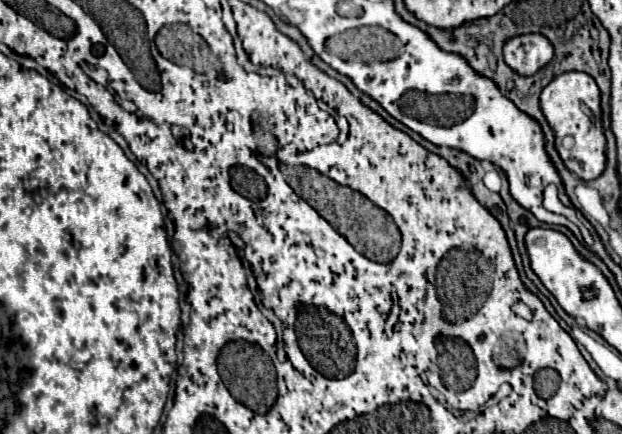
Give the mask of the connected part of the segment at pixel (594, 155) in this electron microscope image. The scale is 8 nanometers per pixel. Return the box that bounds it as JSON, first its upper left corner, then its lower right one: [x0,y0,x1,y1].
[540,70,606,182]

